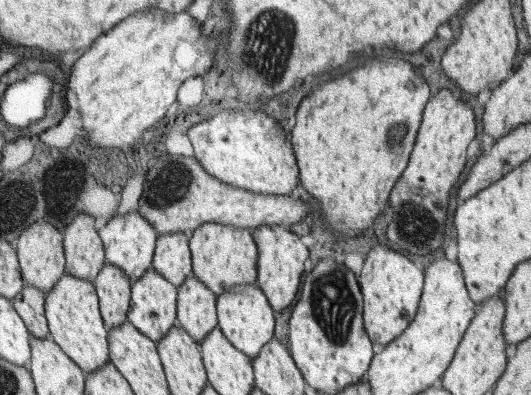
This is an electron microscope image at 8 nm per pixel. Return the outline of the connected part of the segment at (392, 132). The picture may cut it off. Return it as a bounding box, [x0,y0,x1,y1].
[289,57,433,234]

